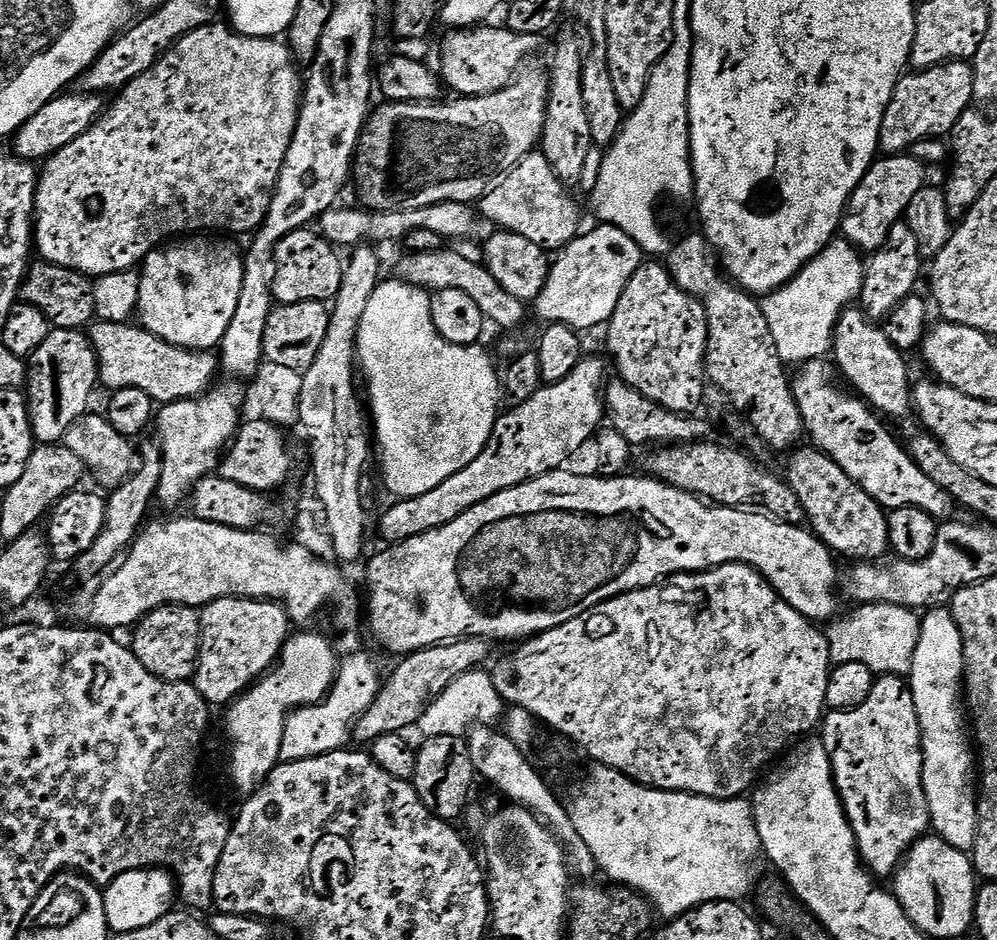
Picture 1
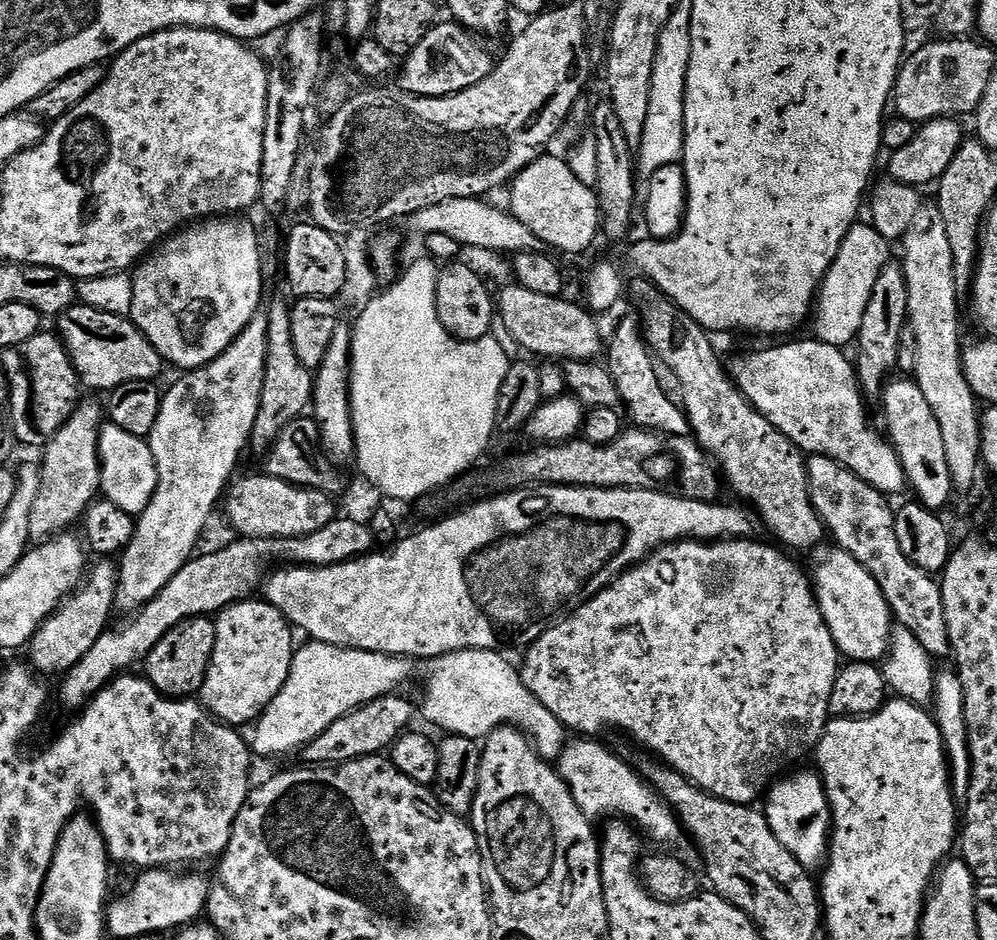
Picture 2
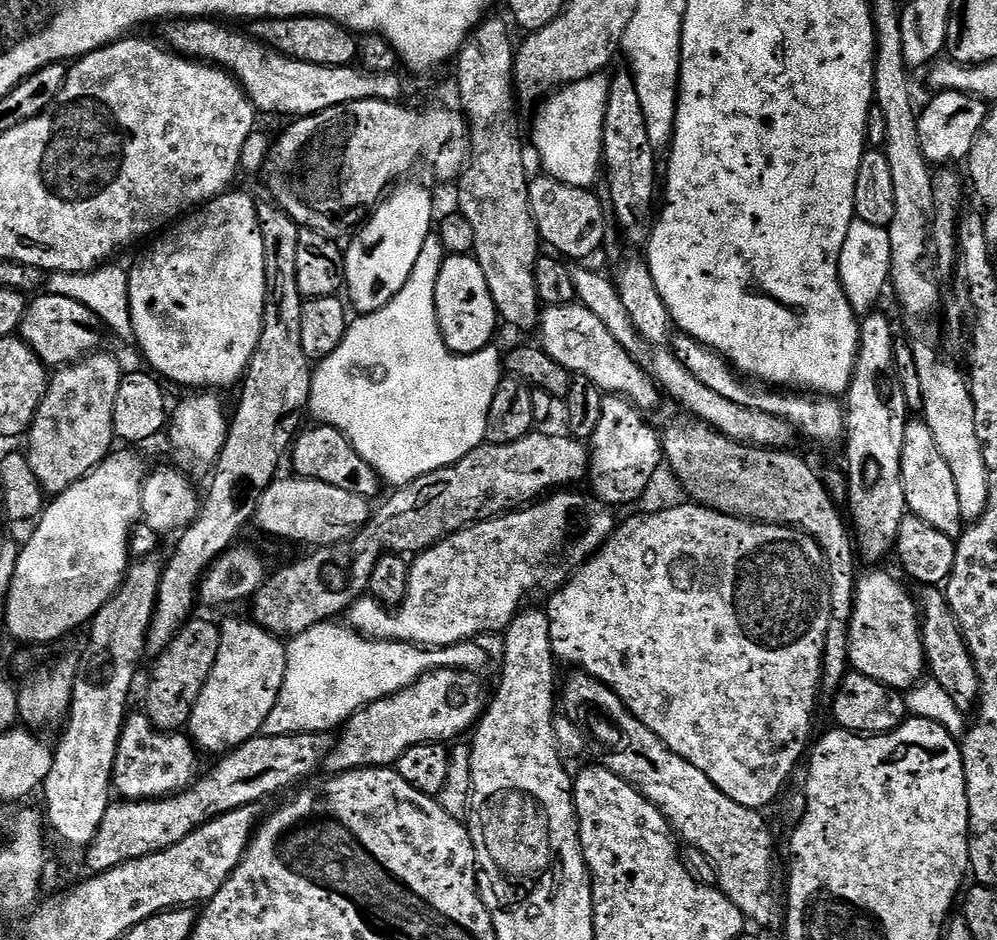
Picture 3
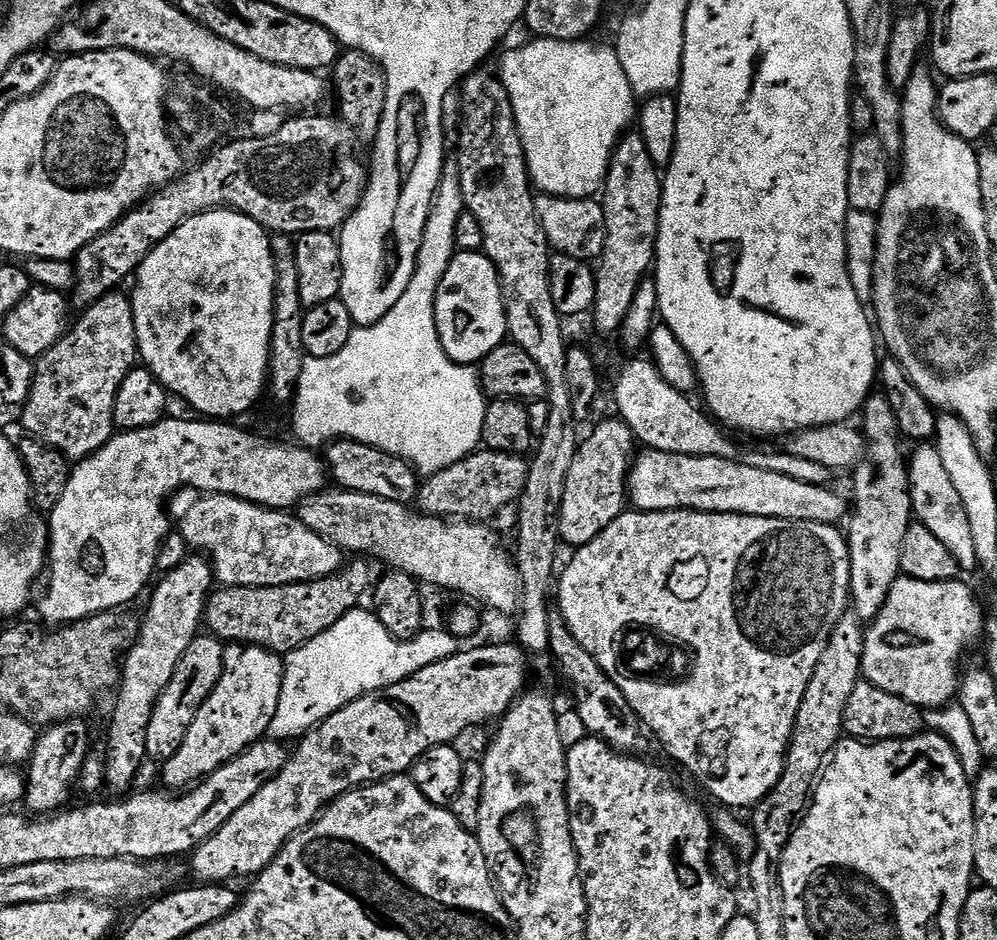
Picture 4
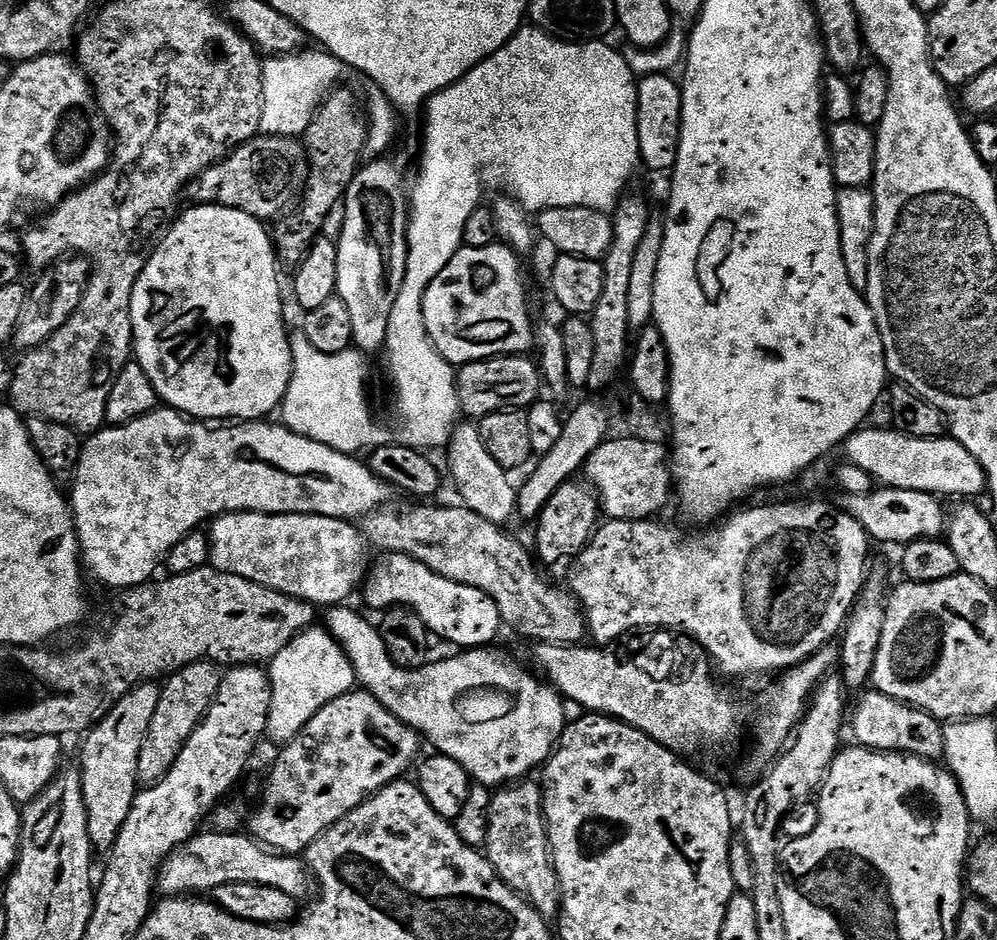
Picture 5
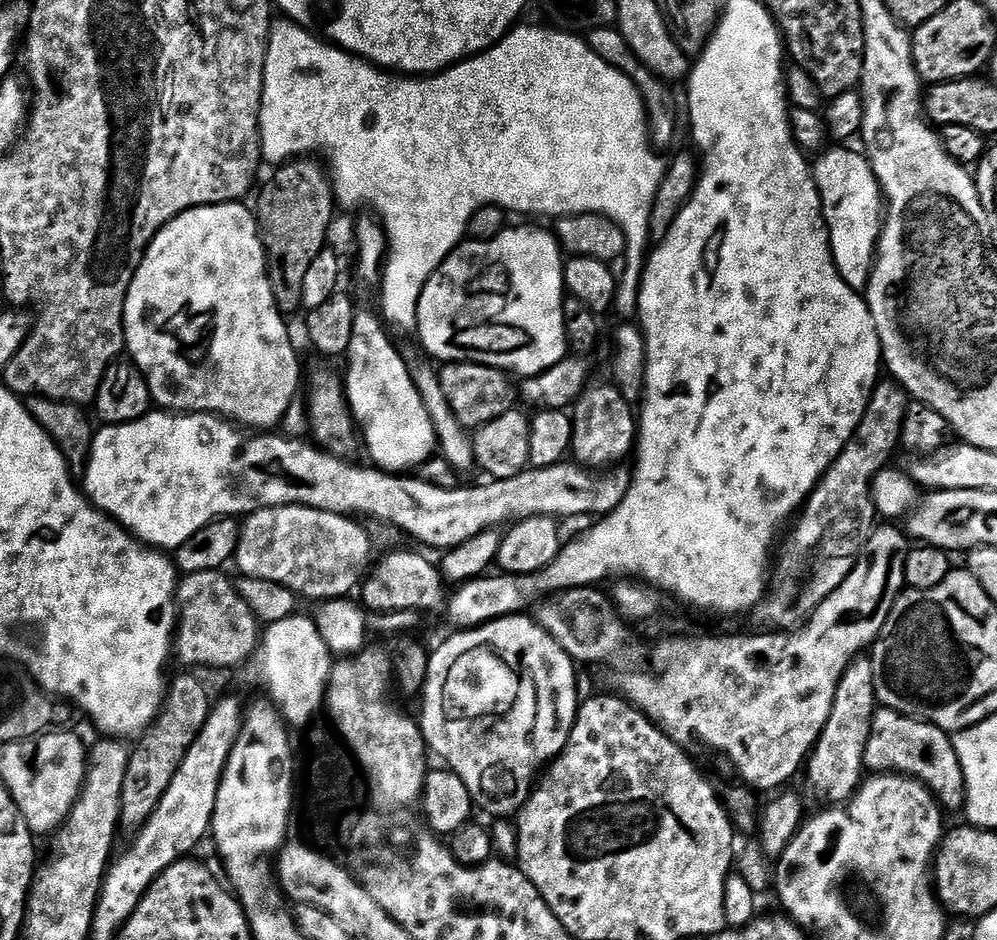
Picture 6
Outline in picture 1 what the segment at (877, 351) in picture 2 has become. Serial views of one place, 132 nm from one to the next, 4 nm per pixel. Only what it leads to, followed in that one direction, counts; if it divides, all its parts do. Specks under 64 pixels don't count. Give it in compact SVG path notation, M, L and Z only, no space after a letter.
M907 222L896 224L890 230L884 245L867 257L864 285L858 297L859 307L863 308L871 320L887 320L888 315L898 306L898 302L917 291L916 283L920 280L920 271L923 268L925 271L926 257L920 251L918 238L914 238L914 230L910 230Z

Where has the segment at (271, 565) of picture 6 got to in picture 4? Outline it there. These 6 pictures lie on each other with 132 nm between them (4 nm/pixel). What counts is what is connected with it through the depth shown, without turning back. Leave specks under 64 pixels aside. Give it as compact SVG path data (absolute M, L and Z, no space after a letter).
M215 494L197 495L188 508L184 496L187 495L177 495L170 504L171 511L180 515L180 537L206 557L212 565L213 577L223 587L273 588L317 580L343 567L343 551L310 530L291 511L264 508L236 496Z

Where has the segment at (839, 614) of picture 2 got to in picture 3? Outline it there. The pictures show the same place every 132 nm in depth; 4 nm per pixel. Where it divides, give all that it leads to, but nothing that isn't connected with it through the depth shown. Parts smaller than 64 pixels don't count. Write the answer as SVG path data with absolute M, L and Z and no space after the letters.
M868 570L856 582L856 601L848 624L849 665L887 688L915 688L926 676L918 600L882 570Z

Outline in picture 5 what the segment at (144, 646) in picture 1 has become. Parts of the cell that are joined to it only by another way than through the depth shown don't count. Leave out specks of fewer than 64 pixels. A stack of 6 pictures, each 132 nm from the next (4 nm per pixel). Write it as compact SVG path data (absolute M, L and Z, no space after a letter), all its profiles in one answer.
M203 660L172 673L163 681L158 698L158 710L154 710L154 718L150 718L150 730L146 730L142 754L138 754L136 778L141 785L157 784L168 773L170 766L174 766L178 754L184 749L204 715L208 713L208 707L214 702L221 679L221 665Z

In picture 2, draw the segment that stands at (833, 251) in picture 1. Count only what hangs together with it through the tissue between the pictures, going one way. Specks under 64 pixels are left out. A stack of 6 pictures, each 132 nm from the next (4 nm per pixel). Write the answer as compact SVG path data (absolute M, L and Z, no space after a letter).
M857 222L846 234L830 270L824 275L824 280L820 284L820 291L814 301L814 319L811 321L815 339L822 341L841 350L847 349L847 344L851 345L856 339L858 330L862 326L862 314L866 314L866 302L870 302L870 293L874 290L874 282L878 279L878 274L890 263L888 256L890 241L882 238L878 230L872 228L871 223Z

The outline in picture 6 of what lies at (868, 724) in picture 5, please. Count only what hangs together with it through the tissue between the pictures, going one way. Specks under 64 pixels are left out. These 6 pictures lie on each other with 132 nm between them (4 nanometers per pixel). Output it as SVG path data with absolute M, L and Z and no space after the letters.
M877 707L872 719L870 742L866 742L864 766L872 774L909 776L922 782L935 794L941 809L949 813L956 812L959 808L961 811L965 807L968 794L962 762L958 762L952 736L936 724L895 712L893 708Z

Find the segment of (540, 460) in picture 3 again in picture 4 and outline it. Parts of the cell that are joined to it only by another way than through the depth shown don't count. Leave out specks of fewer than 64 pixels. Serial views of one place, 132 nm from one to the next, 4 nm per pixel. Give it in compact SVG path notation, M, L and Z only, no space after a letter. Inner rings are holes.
M477 450L464 460L454 462L446 466L446 470L435 472L427 477L420 485L418 497L419 511L425 516L443 516L458 520L491 521L491 516L496 516L507 504L515 505L520 499L520 491L524 489L524 483L528 477L529 461L523 455L510 452L489 452ZM352 558L329 576L273 588L217 587L208 597L203 623L219 640L256 644L269 652L290 653L330 630L338 618L361 607L360 599L369 595L374 584L372 568L367 563L371 564L364 558Z

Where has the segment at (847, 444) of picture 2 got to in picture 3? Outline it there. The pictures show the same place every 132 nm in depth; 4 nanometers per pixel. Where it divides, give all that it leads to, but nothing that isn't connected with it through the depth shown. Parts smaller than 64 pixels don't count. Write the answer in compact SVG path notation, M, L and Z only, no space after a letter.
M677 331L671 337L672 353L706 386L706 390L714 390L714 394L722 394L729 402L738 406L746 406L750 410L762 410L762 414L774 414L774 418L782 418L792 425L797 433L800 432L818 444L836 444L846 436L846 408L839 399L819 394L805 394L800 390L781 390L779 387L765 384L759 380L745 378L728 363L726 357L714 351L710 346L698 342L692 336Z

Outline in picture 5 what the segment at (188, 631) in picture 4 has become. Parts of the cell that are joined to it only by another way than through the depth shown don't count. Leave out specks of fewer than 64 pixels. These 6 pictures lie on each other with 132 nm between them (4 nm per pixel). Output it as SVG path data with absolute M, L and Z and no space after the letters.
M156 682L139 684L131 688L97 724L83 737L84 749L80 752L78 767L82 778L82 794L88 815L88 837L92 840L93 849L111 849L115 844L122 826L126 822L126 814L130 814L130 806L138 791L138 754L142 754L142 742L146 738L146 730L150 730L150 718L154 718L154 710L158 710L158 698L161 685Z

